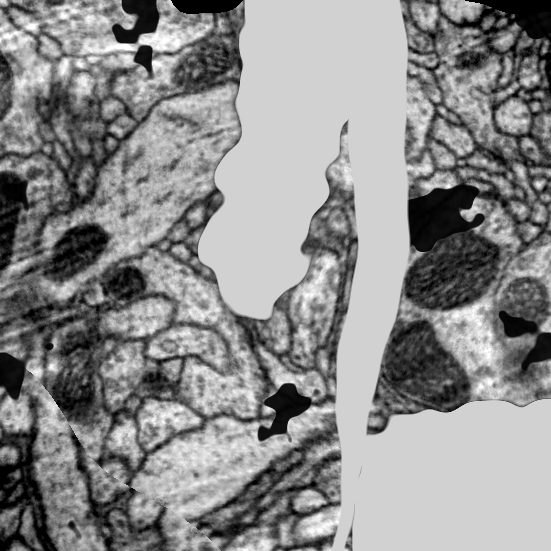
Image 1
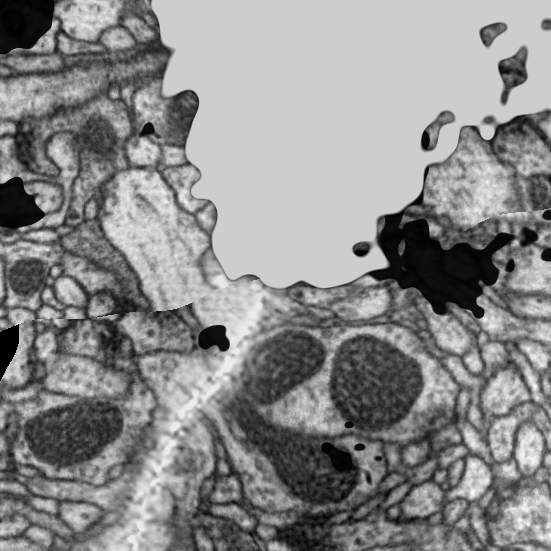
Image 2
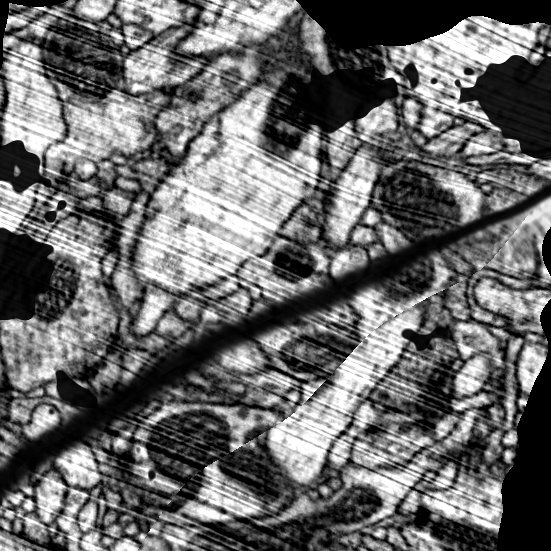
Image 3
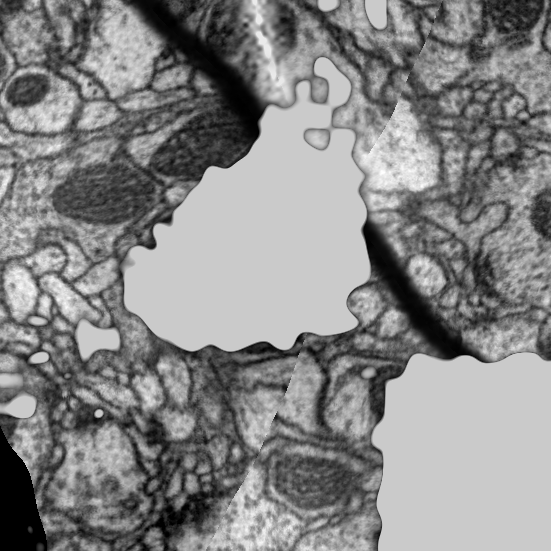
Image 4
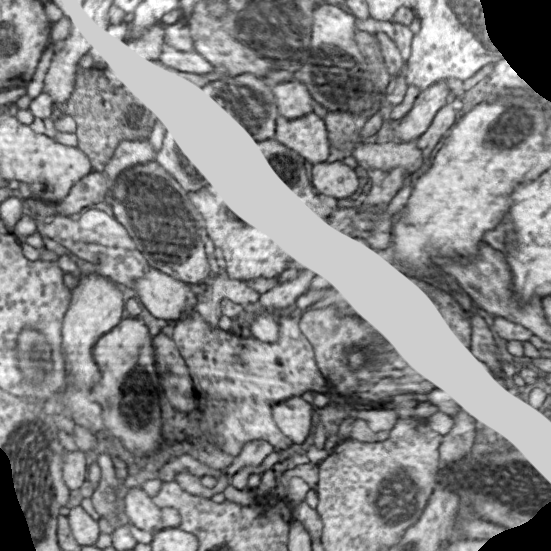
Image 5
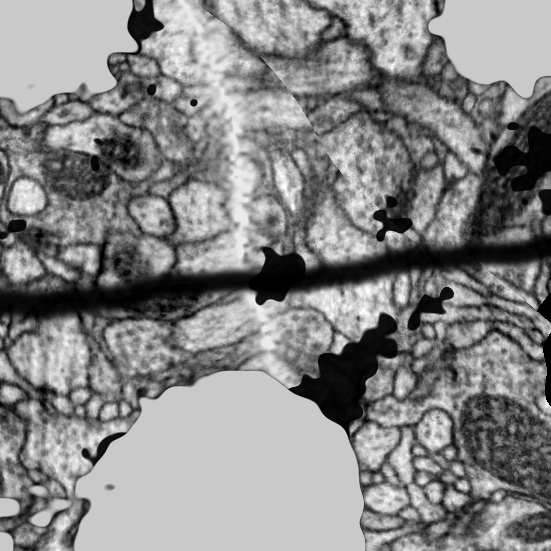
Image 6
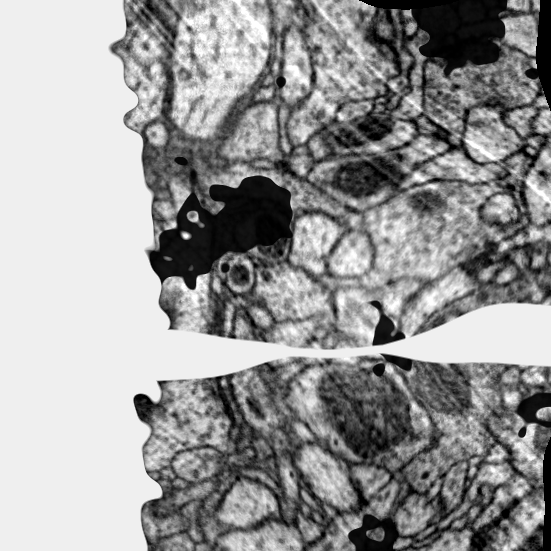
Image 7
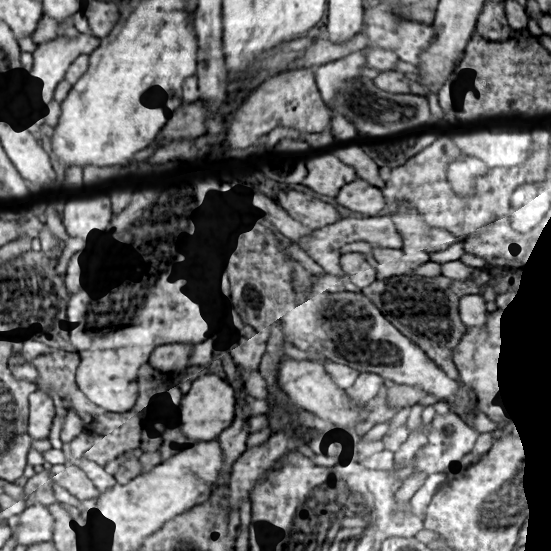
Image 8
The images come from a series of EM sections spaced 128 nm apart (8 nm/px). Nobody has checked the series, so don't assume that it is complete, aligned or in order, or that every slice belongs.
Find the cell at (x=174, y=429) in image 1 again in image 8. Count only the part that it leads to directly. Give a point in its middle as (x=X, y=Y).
(x=325, y=174)

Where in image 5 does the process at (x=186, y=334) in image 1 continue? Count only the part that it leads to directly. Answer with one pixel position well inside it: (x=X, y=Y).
(x=334, y=180)

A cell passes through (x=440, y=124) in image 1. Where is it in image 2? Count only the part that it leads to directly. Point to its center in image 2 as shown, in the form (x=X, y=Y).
(x=506, y=389)

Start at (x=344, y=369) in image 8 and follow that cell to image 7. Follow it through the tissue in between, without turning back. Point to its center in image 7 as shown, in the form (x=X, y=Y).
(x=370, y=481)

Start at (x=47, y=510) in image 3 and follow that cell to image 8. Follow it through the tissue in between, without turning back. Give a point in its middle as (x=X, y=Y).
(x=41, y=407)

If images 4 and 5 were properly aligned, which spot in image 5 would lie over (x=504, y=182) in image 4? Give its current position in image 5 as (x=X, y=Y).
(x=402, y=425)

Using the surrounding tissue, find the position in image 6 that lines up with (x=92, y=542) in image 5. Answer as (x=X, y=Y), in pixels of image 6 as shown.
(x=395, y=498)

